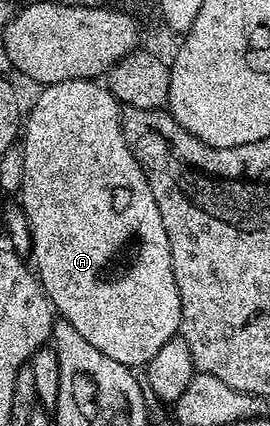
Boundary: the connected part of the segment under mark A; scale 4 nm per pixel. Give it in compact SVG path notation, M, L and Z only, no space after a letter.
M69 79L59 83L43 86L38 100L28 107L24 119L24 134L20 139L22 156L24 157L24 177L20 192L20 206L30 226L30 247L32 250L33 270L38 281L50 299L55 312L70 322L104 357L112 357L112 361L120 361L120 365L131 369L145 368L147 363L160 353L163 345L179 334L182 325L182 302L176 289L176 277L172 273L172 249L168 241L168 233L164 233L164 220L160 217L160 205L156 197L152 197L152 189L146 180L144 169L136 161L132 149L128 149L128 141L124 141L122 132L122 112L118 99L110 92L110 88L93 79Z

